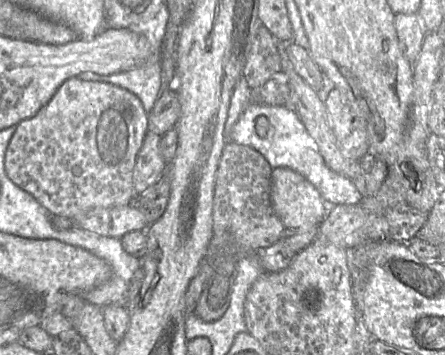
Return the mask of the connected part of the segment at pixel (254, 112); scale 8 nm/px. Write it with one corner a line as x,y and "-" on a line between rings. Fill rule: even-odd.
250,104
233,126
229,140
260,152
272,169
287,167
298,172
317,189
325,203
330,206
356,204
363,198
352,180
327,166
315,140
310,136
295,110
281,106
-
260,117
266,118
272,128
272,133
268,132
266,137
259,136
256,131

